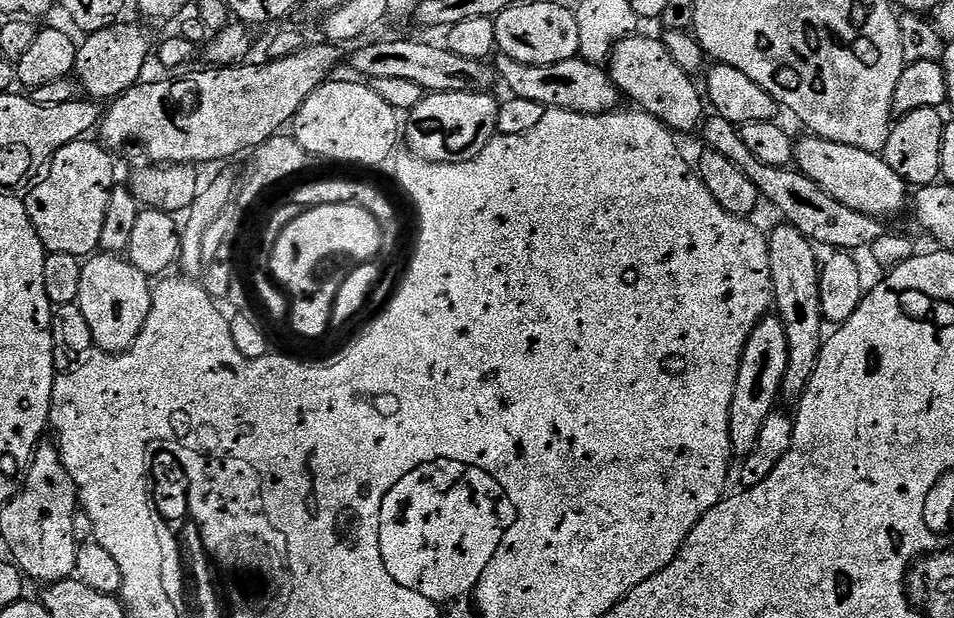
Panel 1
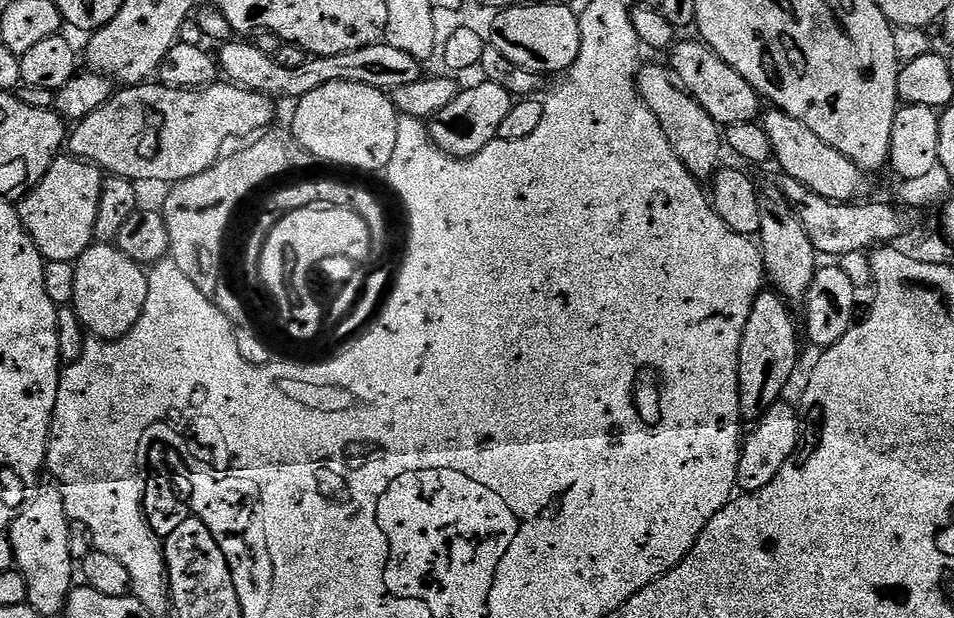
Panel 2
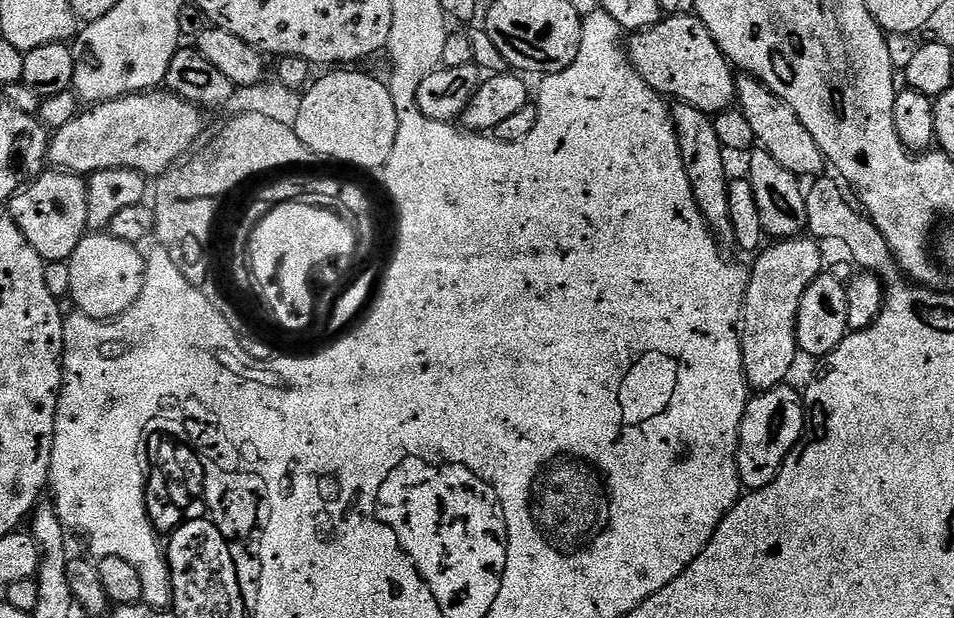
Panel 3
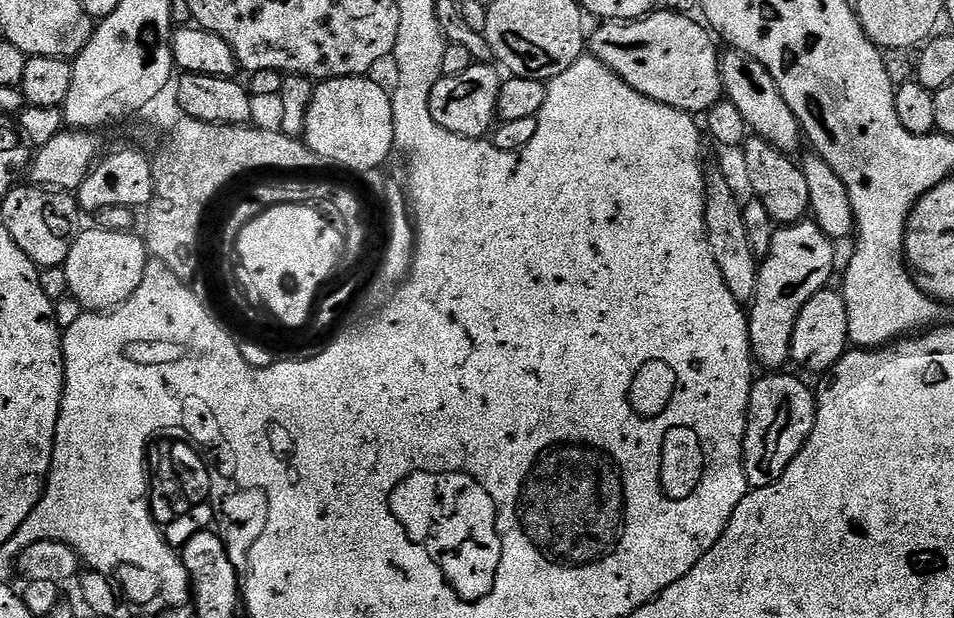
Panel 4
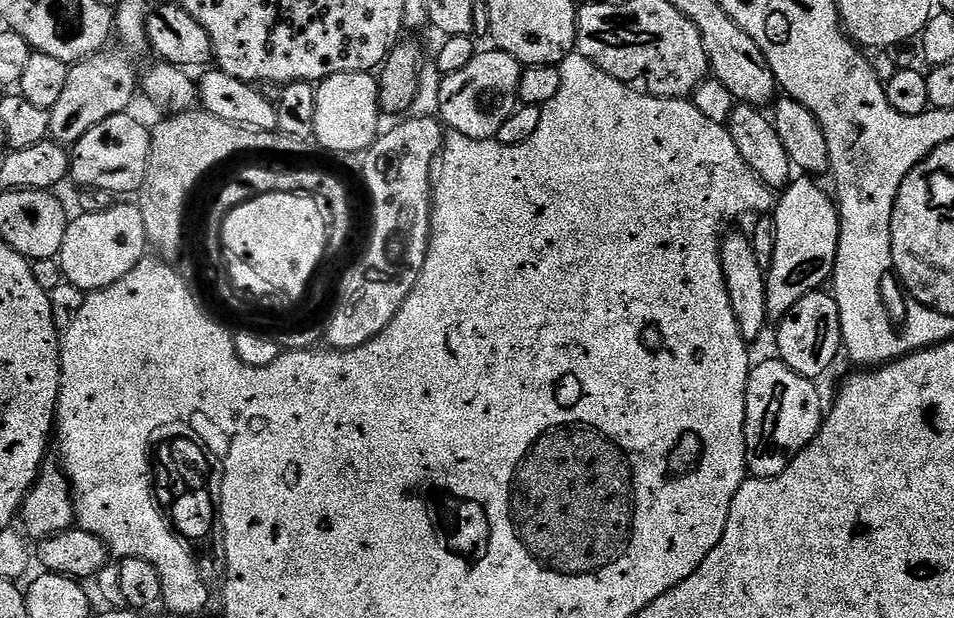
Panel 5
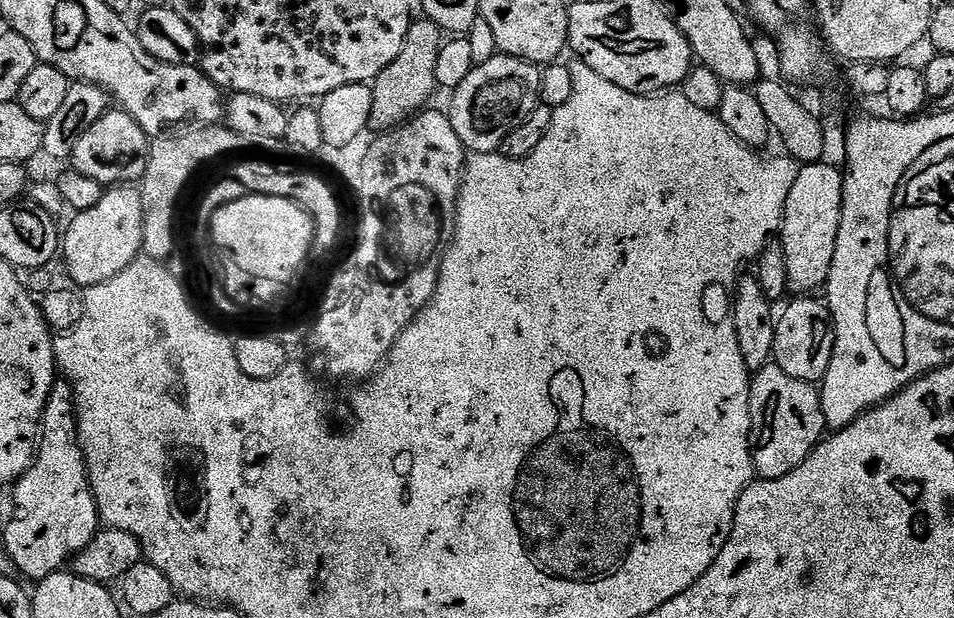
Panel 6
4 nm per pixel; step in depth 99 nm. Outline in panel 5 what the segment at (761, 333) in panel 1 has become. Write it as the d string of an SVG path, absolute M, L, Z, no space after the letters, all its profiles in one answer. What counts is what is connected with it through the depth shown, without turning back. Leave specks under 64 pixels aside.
M812 178L793 179L774 204L774 258L766 270L769 321L779 322L806 294L823 289L832 279L840 241L840 209Z

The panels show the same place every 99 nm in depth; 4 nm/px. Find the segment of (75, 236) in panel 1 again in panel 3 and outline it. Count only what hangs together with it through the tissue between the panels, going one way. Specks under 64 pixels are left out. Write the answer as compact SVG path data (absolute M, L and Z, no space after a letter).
M48 170L36 177L19 194L7 201L18 230L46 262L67 262L88 232L86 194L88 185L79 175Z

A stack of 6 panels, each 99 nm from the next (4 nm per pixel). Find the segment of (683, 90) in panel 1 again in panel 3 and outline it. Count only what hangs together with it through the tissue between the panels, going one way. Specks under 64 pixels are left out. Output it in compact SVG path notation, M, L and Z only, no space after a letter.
M679 102L673 103L671 110L682 162L686 166L686 178L690 178L690 186L694 190L694 202L698 202L698 210L704 215L704 221L708 223L708 229L717 241L724 246L735 245L734 222L730 222L730 175L728 176L727 170L724 169L726 149L718 142L718 134L714 134L713 117Z

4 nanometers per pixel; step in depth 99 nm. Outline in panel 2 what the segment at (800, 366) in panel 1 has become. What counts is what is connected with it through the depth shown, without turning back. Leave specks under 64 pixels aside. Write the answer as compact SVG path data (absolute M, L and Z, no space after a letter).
M779 191L764 192L760 197L762 222L758 233L758 247L764 255L764 274L767 283L792 306L803 305L810 282L816 277L818 253L810 242L798 214Z

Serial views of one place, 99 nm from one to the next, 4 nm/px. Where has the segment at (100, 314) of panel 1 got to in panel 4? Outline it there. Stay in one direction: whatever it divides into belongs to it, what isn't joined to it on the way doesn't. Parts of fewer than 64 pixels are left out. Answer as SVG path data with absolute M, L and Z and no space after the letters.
M116 226L107 227L85 227L73 240L70 254L62 265L66 270L71 299L84 304L80 306L88 310L107 310L120 304L138 288L150 262L148 245L143 235L135 236L128 232L132 230L121 230Z

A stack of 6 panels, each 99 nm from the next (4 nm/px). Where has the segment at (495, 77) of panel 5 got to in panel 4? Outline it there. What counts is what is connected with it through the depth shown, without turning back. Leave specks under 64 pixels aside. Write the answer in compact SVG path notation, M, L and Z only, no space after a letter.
M474 62L458 74L441 76L439 82L432 85L428 94L428 109L438 126L460 136L484 138L491 133L498 120L496 106L502 75L499 67L491 68L490 65L488 62Z

